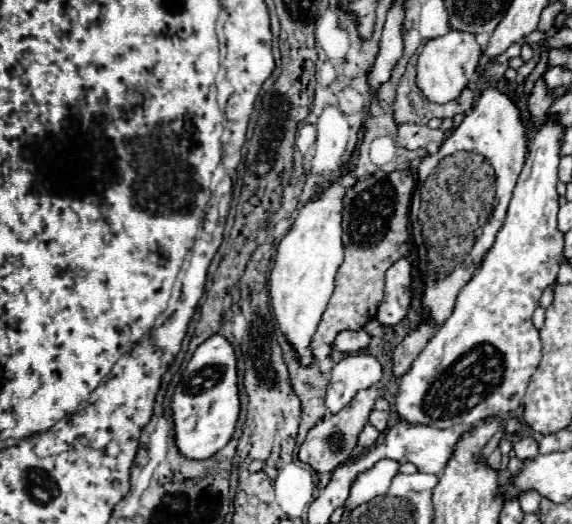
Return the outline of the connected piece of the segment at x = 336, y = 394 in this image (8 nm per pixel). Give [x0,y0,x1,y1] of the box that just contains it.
[325,355,383,413]

